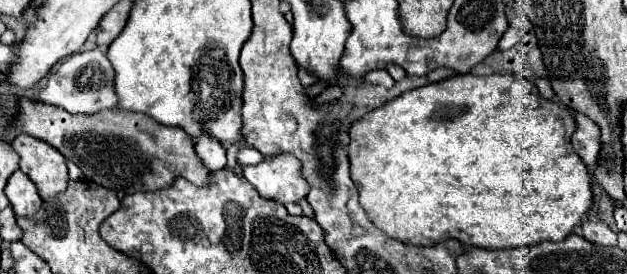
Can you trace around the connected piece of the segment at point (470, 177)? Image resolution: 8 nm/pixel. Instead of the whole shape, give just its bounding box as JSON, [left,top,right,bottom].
[349,73,593,249]

